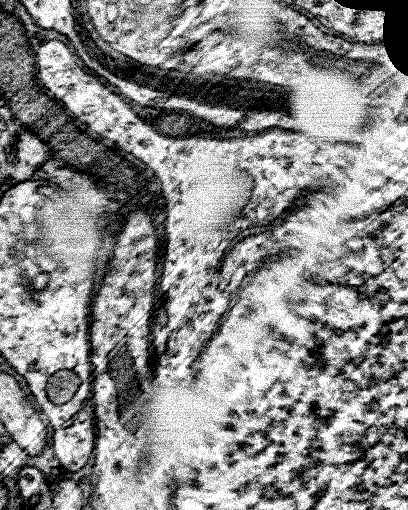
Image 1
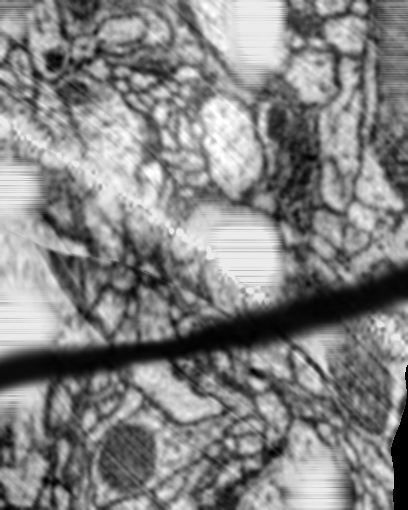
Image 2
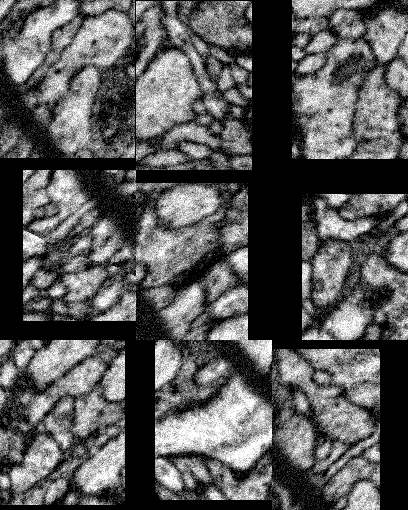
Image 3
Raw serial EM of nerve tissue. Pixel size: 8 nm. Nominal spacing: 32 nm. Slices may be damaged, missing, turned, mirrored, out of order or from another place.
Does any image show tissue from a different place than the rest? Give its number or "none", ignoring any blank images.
1

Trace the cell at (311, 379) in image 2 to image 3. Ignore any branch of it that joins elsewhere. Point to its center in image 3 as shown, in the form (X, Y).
(60, 422)

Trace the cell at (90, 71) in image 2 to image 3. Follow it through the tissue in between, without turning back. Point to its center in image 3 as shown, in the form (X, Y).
(323, 41)

